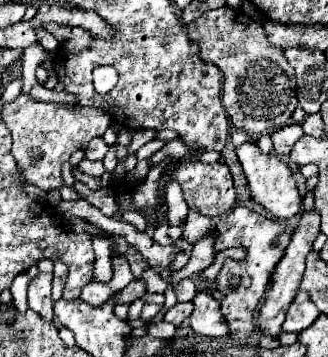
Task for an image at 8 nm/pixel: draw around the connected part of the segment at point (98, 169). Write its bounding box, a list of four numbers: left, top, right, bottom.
[78,158,106,178]

